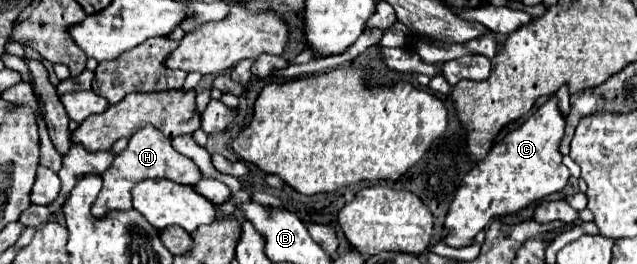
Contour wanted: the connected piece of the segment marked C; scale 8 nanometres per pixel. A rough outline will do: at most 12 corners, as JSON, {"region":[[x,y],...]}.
{"region":[[552,96],[464,176],[444,244],[470,246],[570,178]]}

